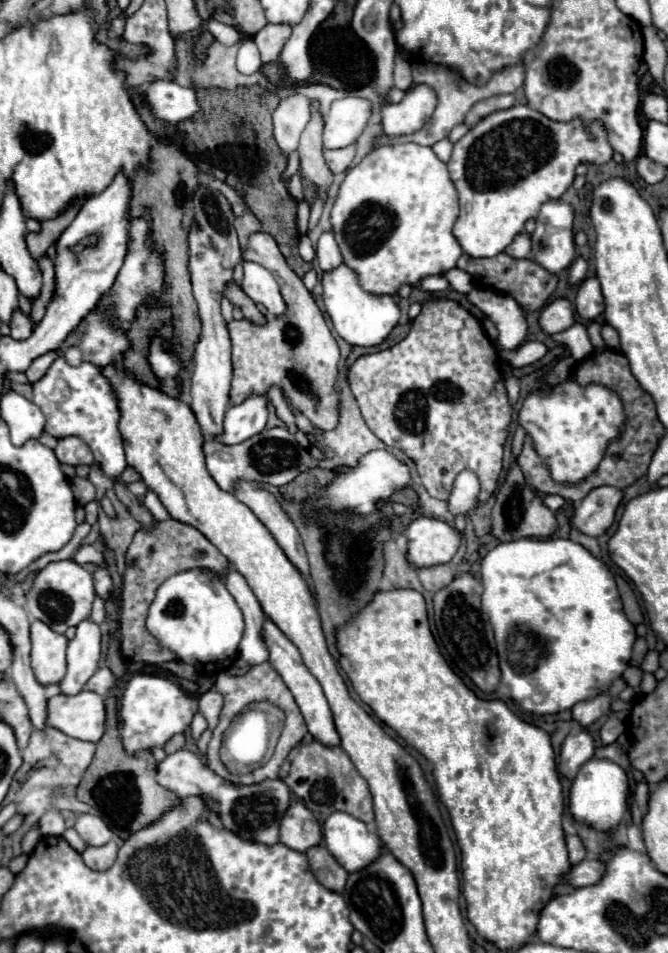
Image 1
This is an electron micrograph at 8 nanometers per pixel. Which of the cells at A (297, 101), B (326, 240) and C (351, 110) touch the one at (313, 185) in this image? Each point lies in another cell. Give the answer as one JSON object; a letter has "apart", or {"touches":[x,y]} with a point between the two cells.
{"A":{"touches":[305,126]},"B":"apart","C":{"touches":[322,134]}}

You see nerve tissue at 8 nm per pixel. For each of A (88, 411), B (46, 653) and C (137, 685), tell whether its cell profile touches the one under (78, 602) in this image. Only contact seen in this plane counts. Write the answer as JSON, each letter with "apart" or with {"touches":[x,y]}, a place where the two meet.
{"A":"apart","B":{"touches":[48,626]},"C":"apart"}

